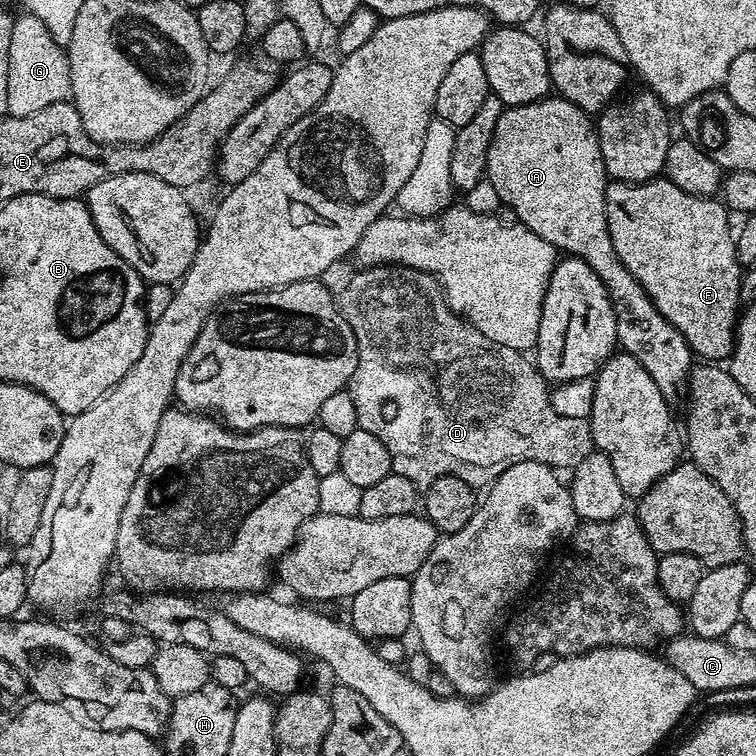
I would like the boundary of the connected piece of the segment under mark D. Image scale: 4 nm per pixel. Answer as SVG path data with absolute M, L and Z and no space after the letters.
M381 266L360 270L355 274L357 276L348 284L348 296L341 295L338 300L342 318L346 318L350 330L356 336L358 346L358 366L352 375L350 391L354 398L354 410L358 414L358 426L374 434L374 438L379 438L382 446L390 450L393 472L402 474L402 478L410 478L410 482L414 482L420 490L426 490L443 476L457 476L473 490L480 490L491 485L492 481L497 480L502 474L502 470L506 470L518 460L537 460L550 468L571 470L578 466L578 462L582 462L582 458L586 458L586 454L594 451L589 421L582 418L568 418L555 412L552 409L549 385L536 369L535 363L525 353L486 338L477 328L472 327L465 317L459 316L448 305L444 289L435 276L428 272L419 272L417 268L399 266Z

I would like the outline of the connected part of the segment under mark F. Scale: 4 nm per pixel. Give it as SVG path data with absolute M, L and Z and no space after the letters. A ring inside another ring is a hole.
M667 178L647 180L645 184L609 183L605 206L610 239L618 258L645 288L662 317L681 332L701 361L727 361L736 346L736 329L742 315L742 265L736 256L734 224L732 228L728 209L719 199L686 194Z

